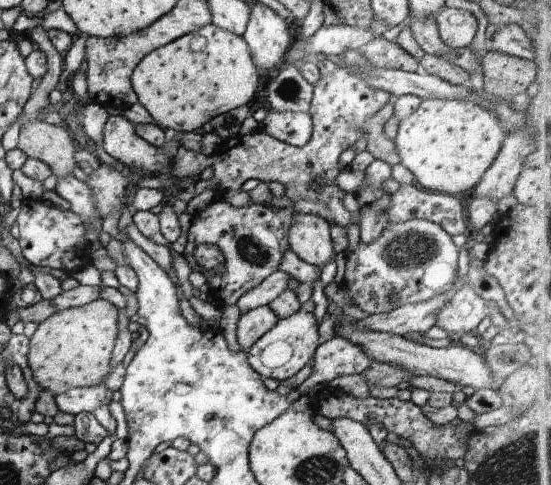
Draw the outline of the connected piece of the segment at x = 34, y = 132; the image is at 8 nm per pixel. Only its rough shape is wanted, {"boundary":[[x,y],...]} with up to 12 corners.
{"boundary":[[35,119],[17,148],[58,179],[79,167],[77,143],[64,128]]}

